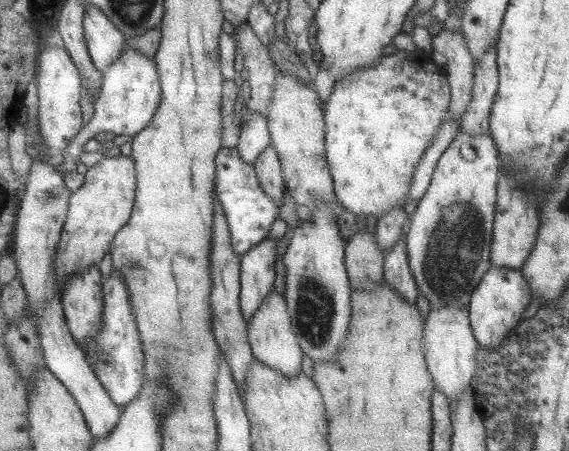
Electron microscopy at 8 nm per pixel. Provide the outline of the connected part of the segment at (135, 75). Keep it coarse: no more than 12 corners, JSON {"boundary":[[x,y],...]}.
{"boundary":[[131,47],[105,77],[94,116],[63,151],[77,171],[97,133],[134,137],[156,115],[153,59]]}

